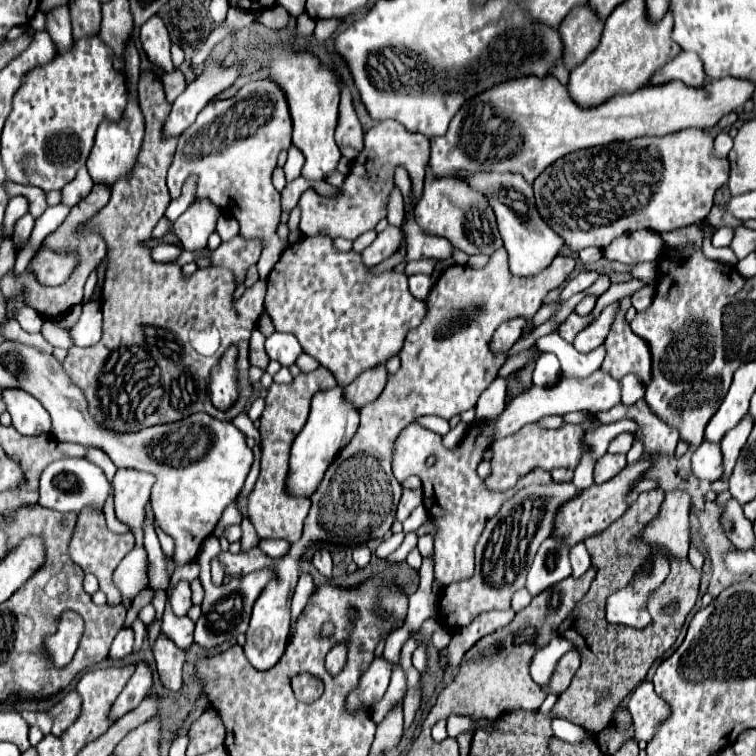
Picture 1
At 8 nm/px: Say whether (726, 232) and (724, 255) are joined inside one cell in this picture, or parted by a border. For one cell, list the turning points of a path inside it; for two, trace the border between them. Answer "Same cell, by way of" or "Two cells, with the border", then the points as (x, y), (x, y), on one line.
Two cells, with the border (715, 231), (714, 236), (712, 237), (712, 245), (715, 248), (729, 247)

